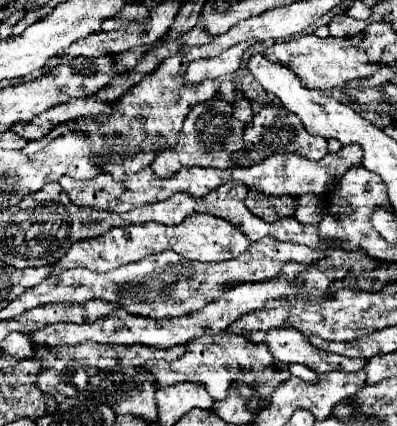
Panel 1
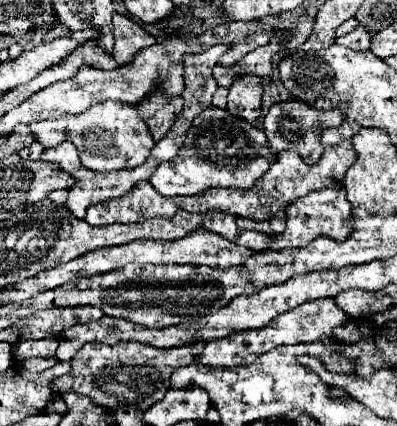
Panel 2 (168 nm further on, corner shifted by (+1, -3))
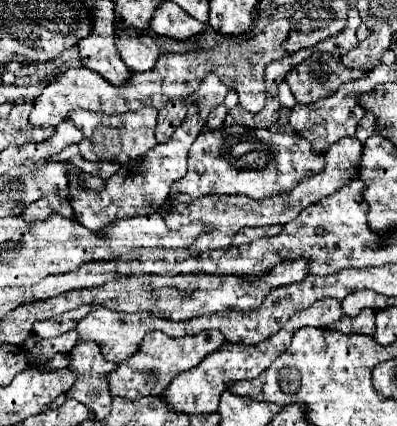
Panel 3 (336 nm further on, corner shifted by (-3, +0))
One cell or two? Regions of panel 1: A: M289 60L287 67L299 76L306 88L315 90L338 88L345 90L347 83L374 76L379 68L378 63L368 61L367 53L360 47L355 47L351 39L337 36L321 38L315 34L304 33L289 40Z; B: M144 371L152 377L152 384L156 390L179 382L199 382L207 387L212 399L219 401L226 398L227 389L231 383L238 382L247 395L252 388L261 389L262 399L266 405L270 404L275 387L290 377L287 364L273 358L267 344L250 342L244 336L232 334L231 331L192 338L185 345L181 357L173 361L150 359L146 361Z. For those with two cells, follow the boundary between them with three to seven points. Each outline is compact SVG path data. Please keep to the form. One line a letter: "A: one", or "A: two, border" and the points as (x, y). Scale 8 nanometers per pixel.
A: one
B: one

